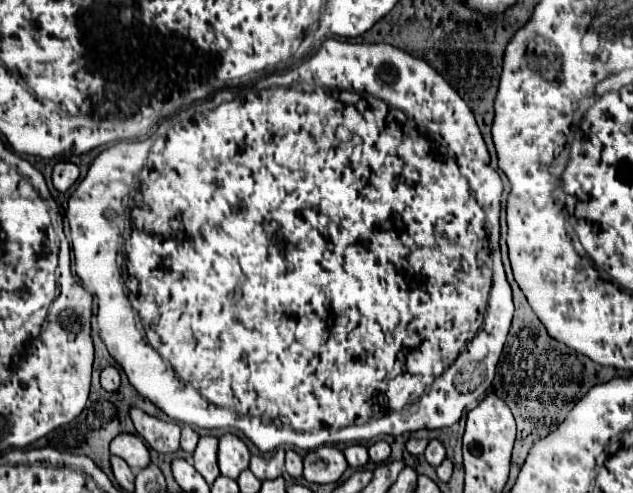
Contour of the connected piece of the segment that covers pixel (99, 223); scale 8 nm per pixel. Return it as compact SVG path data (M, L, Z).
M331 37L322 43L322 47L316 51L314 57L310 57L308 61L304 61L298 69L292 69L292 71L280 73L280 75L278 73L268 75L266 79L258 79L256 83L246 85L246 87L240 87L240 89L222 89L222 91L214 93L206 101L192 103L188 109L184 109L178 115L166 119L150 139L136 141L136 143L120 141L120 143L114 143L108 149L104 149L92 161L86 177L72 191L72 195L68 199L66 217L68 217L68 223L70 223L70 237L72 237L72 251L74 251L74 269L76 269L76 275L80 277L82 285L88 287L88 289L92 289L92 293L98 299L96 323L98 323L98 329L100 329L98 335L100 335L102 343L106 345L110 357L124 369L130 385L142 397L146 397L158 409L162 409L170 419L174 419L178 423L184 423L184 425L198 427L198 429L236 429L244 437L248 437L262 453L274 451L276 447L282 447L282 445L294 445L298 449L310 451L310 449L316 449L318 445L364 443L364 441L376 439L380 435L404 435L404 433L412 433L412 431L418 431L418 429L442 429L442 427L450 427L450 425L454 425L462 417L462 413L464 413L466 407L474 407L480 399L484 399L484 395L486 395L484 391L492 385L492 379L494 379L494 373L496 373L496 365L500 361L500 355L502 355L502 349L504 349L504 343L506 343L510 325L512 325L512 315L514 315L512 291L510 291L510 283L508 283L506 278L499 246L500 201L502 201L504 183L502 183L498 171L490 167L490 155L488 155L486 143L482 139L482 133L480 133L480 129L478 129L478 125L474 121L474 113L470 113L470 107L466 105L466 101L424 59L412 57L410 53L406 53L406 51L402 51L398 47L392 47L388 43L348 43L346 40L341 41Z

